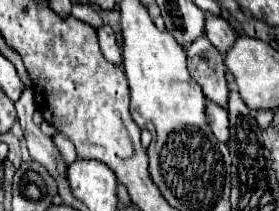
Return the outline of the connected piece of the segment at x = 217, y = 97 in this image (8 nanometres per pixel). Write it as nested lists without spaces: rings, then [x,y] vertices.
[[[205,36],[195,40],[185,48],[187,52],[187,68],[189,74],[197,80],[197,84],[203,88],[205,96],[219,104],[221,108],[227,106],[229,88],[225,80],[225,62],[219,50],[215,50]]]

